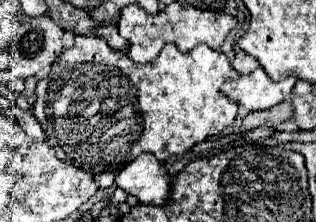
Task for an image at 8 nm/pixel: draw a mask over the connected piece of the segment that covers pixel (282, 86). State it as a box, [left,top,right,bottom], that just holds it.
[222,66,296,112]

